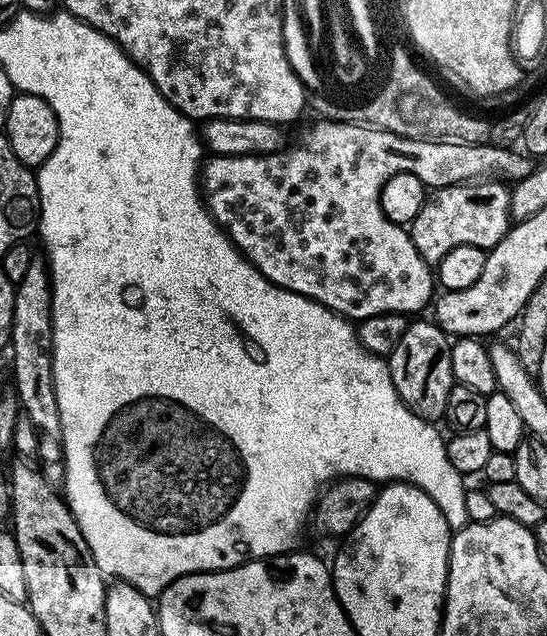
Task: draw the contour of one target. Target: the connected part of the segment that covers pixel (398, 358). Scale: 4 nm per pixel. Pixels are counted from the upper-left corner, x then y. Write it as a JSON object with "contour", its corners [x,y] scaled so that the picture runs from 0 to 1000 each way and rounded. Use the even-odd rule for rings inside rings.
{"contour":[[[751,505],[720,552],[709,558],[717,604],[731,629],[779,664],[799,665],[814,653],[821,618],[834,605],[826,585],[824,542],[824,533],[799,506]]]}

